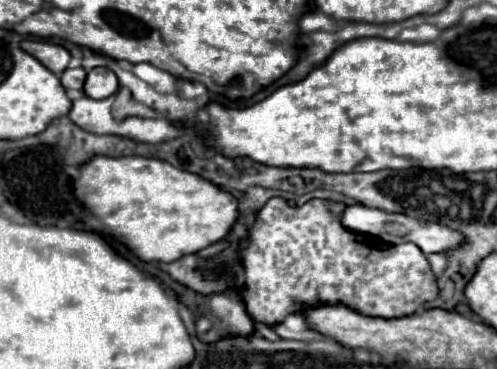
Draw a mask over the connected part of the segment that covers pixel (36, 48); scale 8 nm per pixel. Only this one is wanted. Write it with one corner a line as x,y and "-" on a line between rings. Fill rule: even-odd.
22,40
20,48
38,58
48,70
54,74
62,74
68,68
70,54
66,48
52,44
52,42
40,42
40,40

